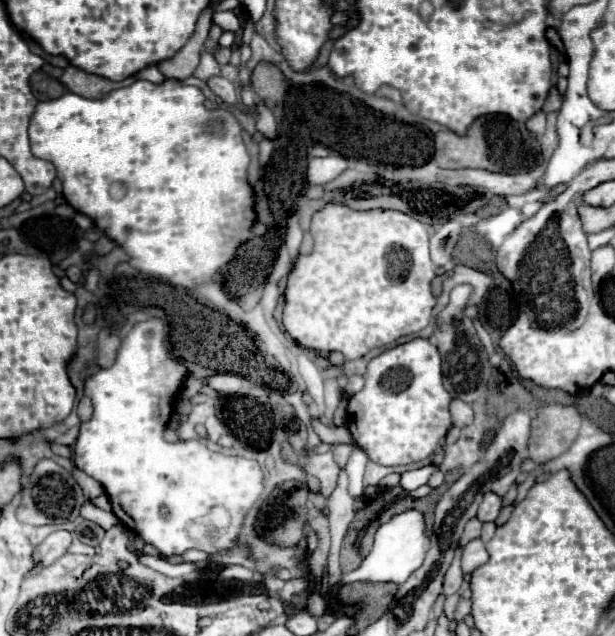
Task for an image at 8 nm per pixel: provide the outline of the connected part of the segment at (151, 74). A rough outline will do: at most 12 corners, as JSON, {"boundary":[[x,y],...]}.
{"boundary":[[147,66],[135,74],[135,78],[155,84],[163,82],[163,74],[157,66]]}

